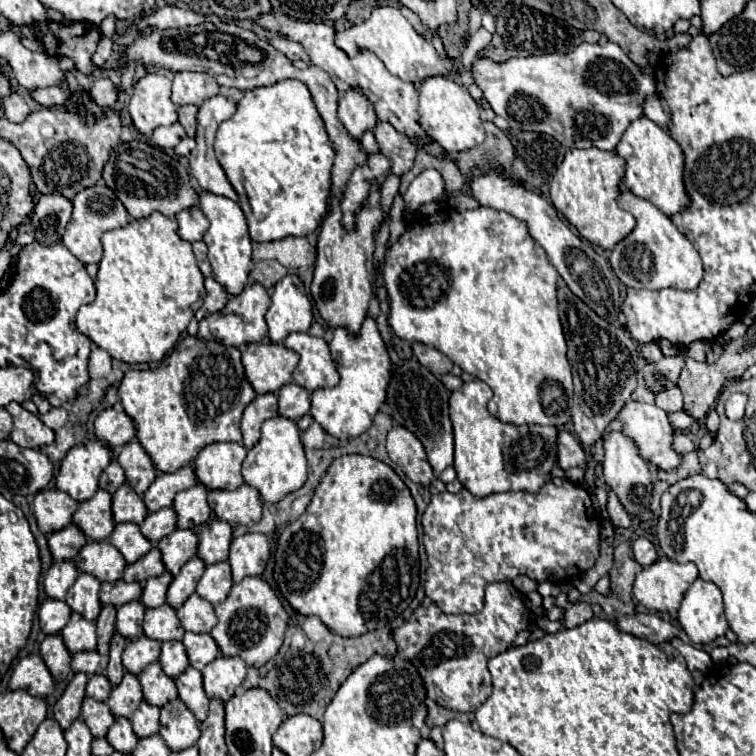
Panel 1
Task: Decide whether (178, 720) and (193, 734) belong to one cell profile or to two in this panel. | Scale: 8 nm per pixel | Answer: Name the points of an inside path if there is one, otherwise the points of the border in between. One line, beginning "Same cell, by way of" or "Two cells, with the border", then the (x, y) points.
Same cell, by way of (187, 726)

